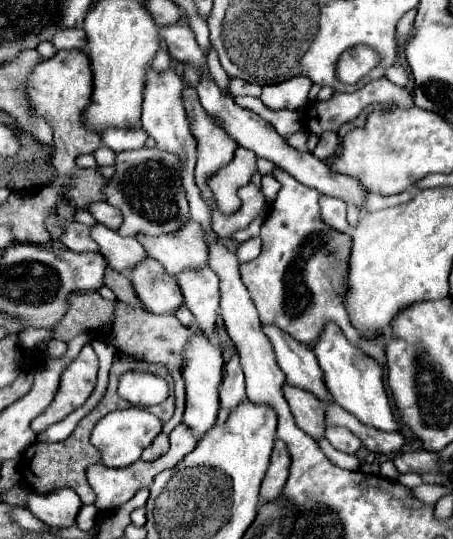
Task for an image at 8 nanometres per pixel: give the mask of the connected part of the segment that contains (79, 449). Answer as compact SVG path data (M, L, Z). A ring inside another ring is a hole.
M115 358L113 360L113 366L111 366L111 372L109 372L109 388L103 396L103 400L77 424L77 428L73 430L73 434L67 438L67 440L61 440L61 442L35 442L30 445L21 455L19 462L19 473L23 480L39 494L45 494L45 492L51 492L55 488L61 488L61 486L67 486L67 488L73 488L81 502L83 504L93 504L95 502L95 492L91 490L87 478L85 478L85 470L87 466L91 464L97 464L101 462L97 458L97 448L91 444L89 436L91 436L91 430L95 428L95 424L109 412L113 410L121 410L125 406L129 406L127 400L121 400L117 396L117 382L119 382L119 376L121 376L121 362L129 362L127 358ZM23 455L25 464L23 466Z

